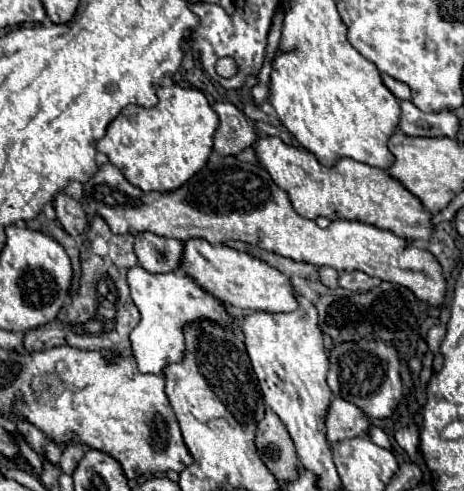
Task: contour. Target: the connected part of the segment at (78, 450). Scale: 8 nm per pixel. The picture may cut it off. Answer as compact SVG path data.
M67 444L65 450L63 450L63 456L61 456L61 460L59 460L61 470L63 470L65 474L73 474L73 470L77 468L77 464L79 464L79 460L83 458L85 452L87 452L87 450L83 448L83 444Z

